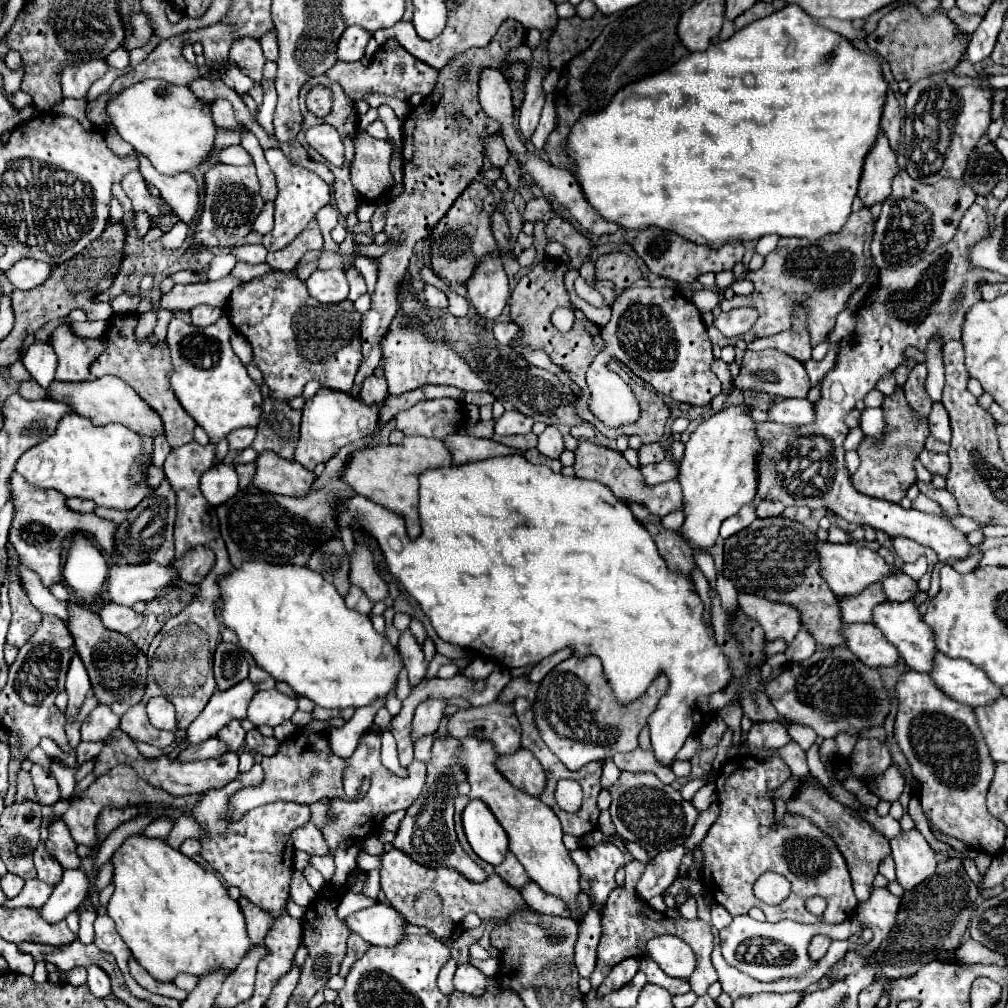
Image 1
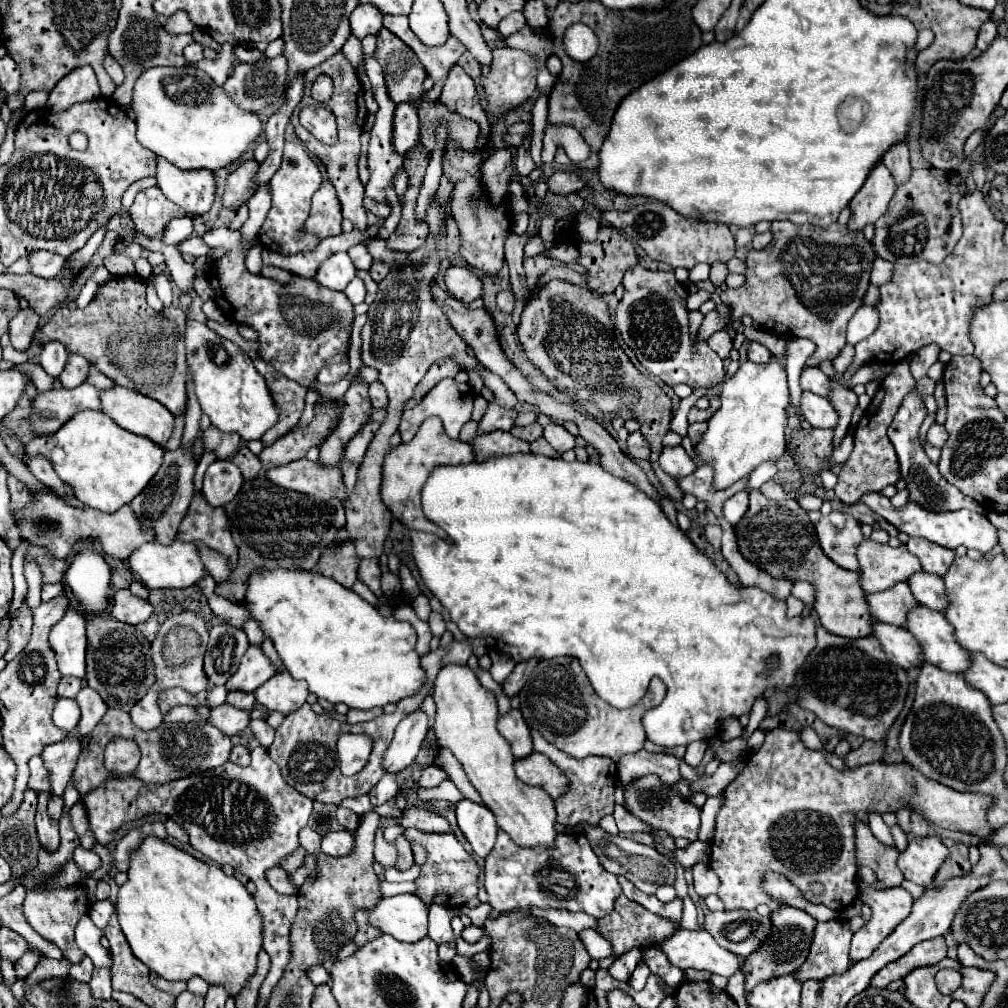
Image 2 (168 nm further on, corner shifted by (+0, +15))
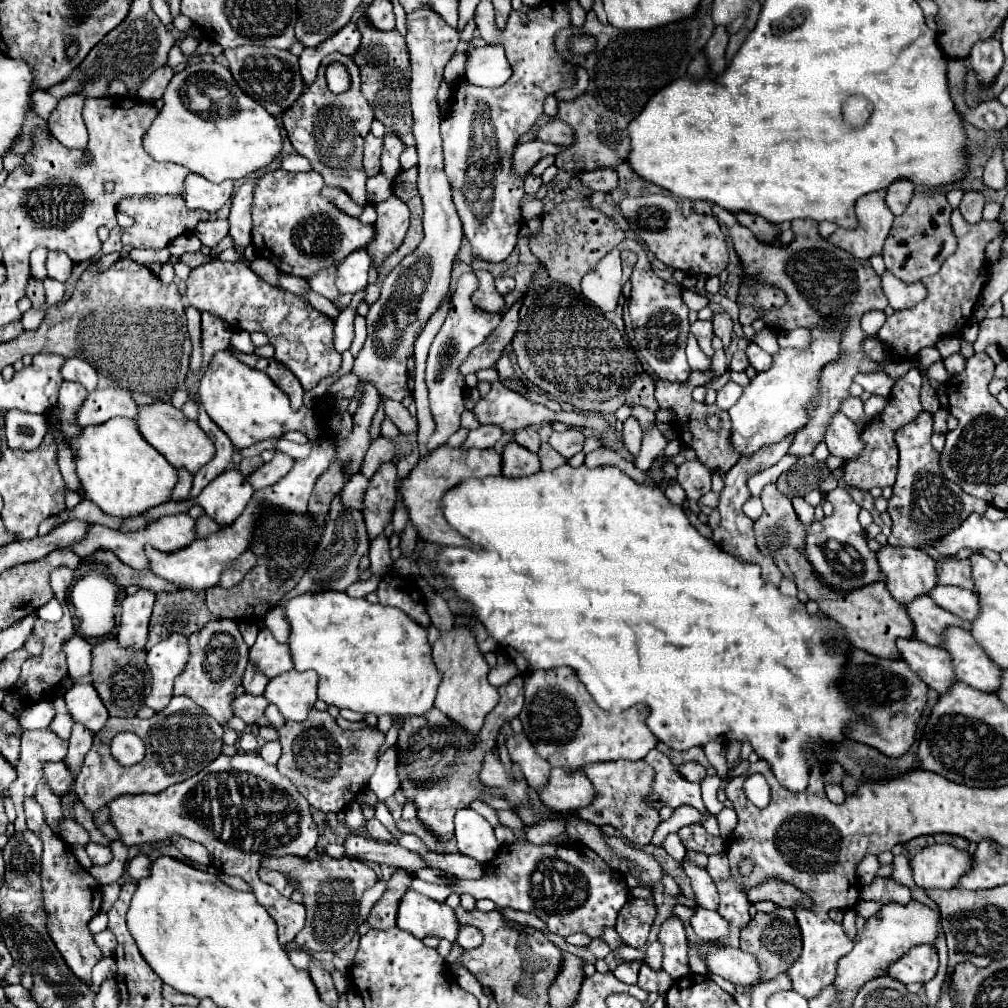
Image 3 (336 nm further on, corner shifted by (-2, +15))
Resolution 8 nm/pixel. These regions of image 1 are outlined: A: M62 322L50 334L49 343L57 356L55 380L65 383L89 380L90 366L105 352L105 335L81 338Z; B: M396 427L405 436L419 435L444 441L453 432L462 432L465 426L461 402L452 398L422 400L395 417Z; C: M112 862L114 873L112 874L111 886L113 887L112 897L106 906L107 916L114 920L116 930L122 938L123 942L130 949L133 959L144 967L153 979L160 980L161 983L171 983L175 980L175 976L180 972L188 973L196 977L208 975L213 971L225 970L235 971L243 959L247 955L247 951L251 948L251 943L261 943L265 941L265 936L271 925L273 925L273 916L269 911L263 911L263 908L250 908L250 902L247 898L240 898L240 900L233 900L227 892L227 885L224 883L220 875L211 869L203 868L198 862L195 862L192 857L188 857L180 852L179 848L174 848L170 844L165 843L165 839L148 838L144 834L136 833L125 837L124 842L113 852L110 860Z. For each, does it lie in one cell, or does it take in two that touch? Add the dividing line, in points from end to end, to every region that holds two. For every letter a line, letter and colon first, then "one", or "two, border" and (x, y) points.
A: one
B: one
C: two, border (238, 901), (246, 933), (251, 942)

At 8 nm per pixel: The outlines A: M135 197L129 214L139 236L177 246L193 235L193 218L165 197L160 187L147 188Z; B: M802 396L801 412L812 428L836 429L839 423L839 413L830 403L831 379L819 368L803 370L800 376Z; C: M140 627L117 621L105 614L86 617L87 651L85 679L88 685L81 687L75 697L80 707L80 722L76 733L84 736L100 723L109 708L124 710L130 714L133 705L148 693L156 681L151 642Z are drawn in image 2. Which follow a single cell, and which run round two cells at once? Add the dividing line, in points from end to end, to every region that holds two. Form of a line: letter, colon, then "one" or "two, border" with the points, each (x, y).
A: two, border (184, 214), (174, 217), (167, 224), (163, 230), (162, 239)
B: two, border (803, 391), (810, 390), (828, 400)
C: two, border (86, 686), (90, 686), (108, 708)

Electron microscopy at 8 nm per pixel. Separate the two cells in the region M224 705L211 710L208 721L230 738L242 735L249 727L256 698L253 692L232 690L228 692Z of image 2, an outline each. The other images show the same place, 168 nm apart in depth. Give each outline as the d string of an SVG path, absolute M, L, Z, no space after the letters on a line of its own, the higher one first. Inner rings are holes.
M232 690L228 692L228 697L226 698L225 703L229 703L233 707L238 709L253 709L253 706L256 702L256 698L253 692L244 692L239 690Z
M224 703L211 710L208 721L220 729L220 732L234 738L239 734L242 735L246 731L246 727L249 727L250 713L252 713L252 709L238 709L229 703Z

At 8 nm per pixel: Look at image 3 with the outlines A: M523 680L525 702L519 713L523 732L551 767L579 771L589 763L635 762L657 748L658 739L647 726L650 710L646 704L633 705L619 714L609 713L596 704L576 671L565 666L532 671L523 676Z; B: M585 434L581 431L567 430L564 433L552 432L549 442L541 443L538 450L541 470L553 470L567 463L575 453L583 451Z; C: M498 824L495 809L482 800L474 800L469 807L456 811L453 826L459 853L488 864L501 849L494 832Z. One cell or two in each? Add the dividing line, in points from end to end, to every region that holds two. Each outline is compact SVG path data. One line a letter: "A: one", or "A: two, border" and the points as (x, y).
A: one
B: two, border (549, 442), (557, 451), (566, 460)
C: two, border (470, 807), (479, 812), (494, 826)

